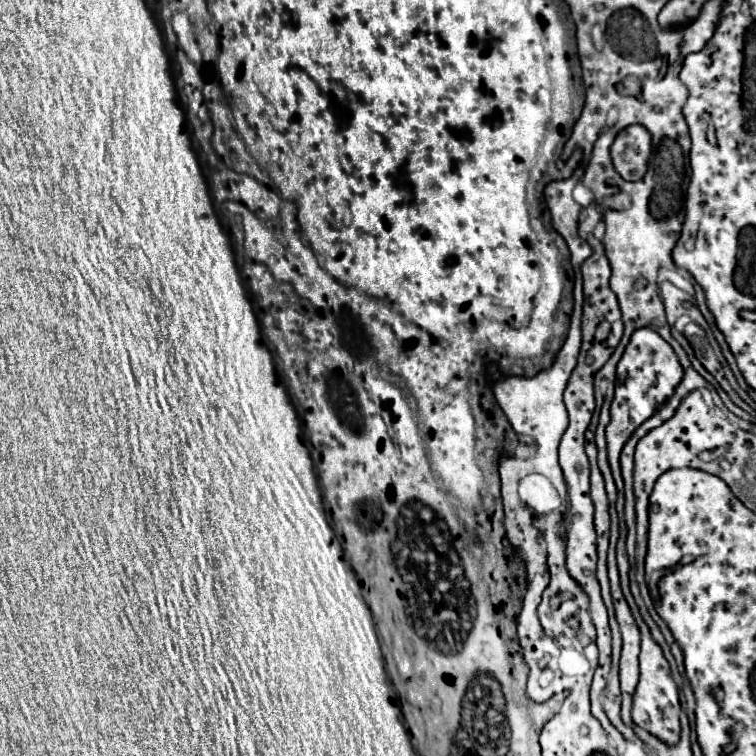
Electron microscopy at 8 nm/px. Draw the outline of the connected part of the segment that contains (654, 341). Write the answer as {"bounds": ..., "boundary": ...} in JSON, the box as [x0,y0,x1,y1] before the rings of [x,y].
{"bounds":[607,327,683,495],"boundary":[[[641,327],[631,335],[631,341],[617,365],[617,383],[615,383],[615,399],[611,403],[611,423],[607,425],[607,451],[611,472],[615,477],[619,495],[623,495],[623,477],[619,469],[619,455],[633,435],[633,431],[655,415],[655,411],[675,393],[675,387],[683,379],[683,367],[675,359],[675,351],[671,351],[669,343],[663,343],[655,331],[649,327]]]}

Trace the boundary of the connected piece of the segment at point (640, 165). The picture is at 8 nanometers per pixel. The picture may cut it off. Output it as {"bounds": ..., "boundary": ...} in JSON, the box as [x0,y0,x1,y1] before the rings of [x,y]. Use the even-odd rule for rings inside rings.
{"bounds":[611,125,651,181],"boundary":[[[643,125],[625,127],[611,145],[611,159],[615,171],[625,181],[643,179],[649,155],[651,155],[651,135]]]}

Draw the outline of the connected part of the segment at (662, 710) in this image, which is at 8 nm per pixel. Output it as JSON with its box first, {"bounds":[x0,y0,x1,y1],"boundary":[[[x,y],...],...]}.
{"bounds":[617,509,681,745],"boundary":[[[623,509],[619,511],[619,521],[621,521],[621,535],[619,535],[619,543],[617,543],[617,565],[619,565],[619,571],[621,571],[621,587],[623,587],[623,595],[635,615],[635,621],[641,629],[641,655],[639,655],[639,665],[641,665],[641,679],[639,679],[639,685],[635,689],[635,699],[633,699],[633,721],[647,729],[649,733],[653,733],[655,737],[663,739],[667,745],[673,745],[679,741],[679,733],[681,733],[681,727],[679,727],[679,711],[681,711],[681,705],[679,705],[679,689],[671,677],[671,669],[669,669],[669,663],[667,659],[663,657],[663,651],[661,647],[653,641],[651,637],[651,631],[649,627],[645,625],[635,601],[633,601],[633,595],[629,591],[629,559],[627,559],[627,551],[625,551],[625,537],[627,537],[627,525],[625,525],[625,517],[623,517]]]}

